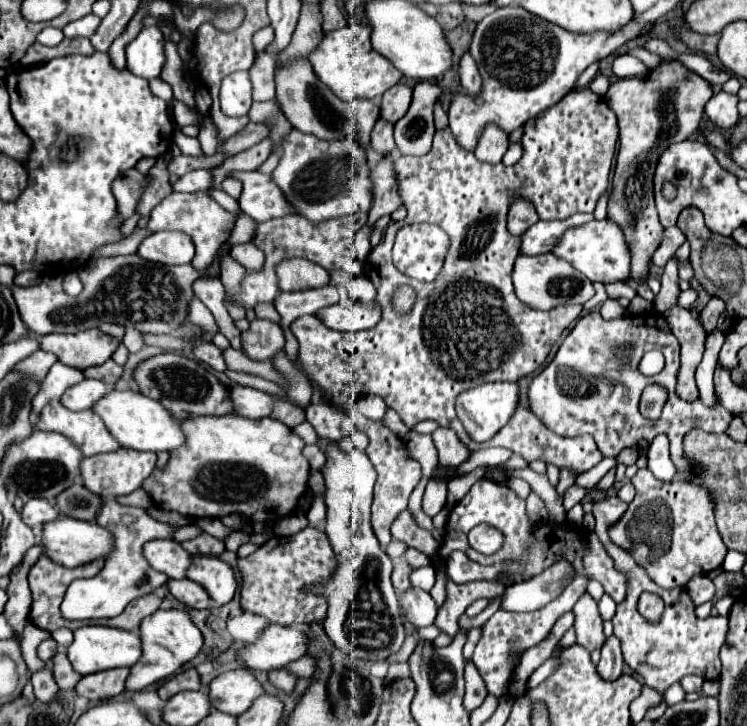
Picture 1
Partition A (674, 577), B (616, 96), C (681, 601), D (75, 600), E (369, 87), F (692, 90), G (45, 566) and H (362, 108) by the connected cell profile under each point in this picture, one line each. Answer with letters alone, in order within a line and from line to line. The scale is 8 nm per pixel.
A
B F
C
D
E
G
H

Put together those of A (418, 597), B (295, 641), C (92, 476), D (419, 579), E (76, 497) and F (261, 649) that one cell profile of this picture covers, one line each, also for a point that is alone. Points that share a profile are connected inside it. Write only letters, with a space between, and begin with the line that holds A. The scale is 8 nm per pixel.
A
B F
C
D
E

